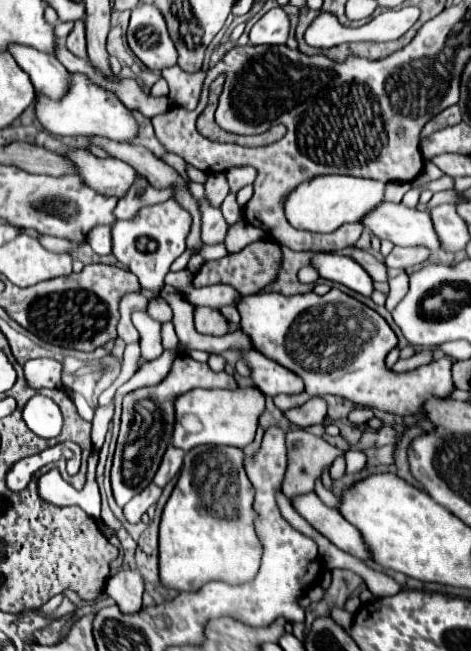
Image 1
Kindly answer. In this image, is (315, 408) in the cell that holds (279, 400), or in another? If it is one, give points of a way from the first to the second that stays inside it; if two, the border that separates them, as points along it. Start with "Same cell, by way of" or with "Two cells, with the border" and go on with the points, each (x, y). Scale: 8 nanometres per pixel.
Two cells, with the border (283, 412), (289, 411), (290, 409), (296, 407), (300, 407), (300, 405), (307, 403), (311, 398)

